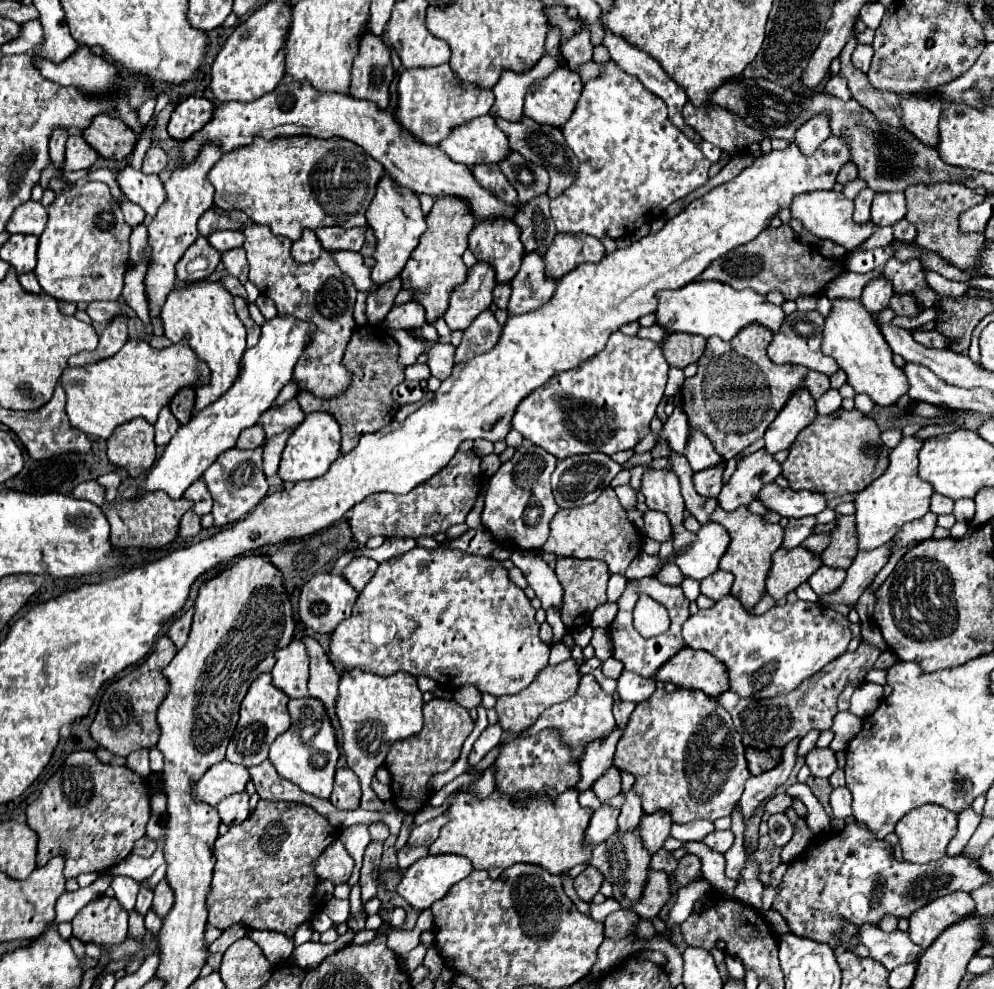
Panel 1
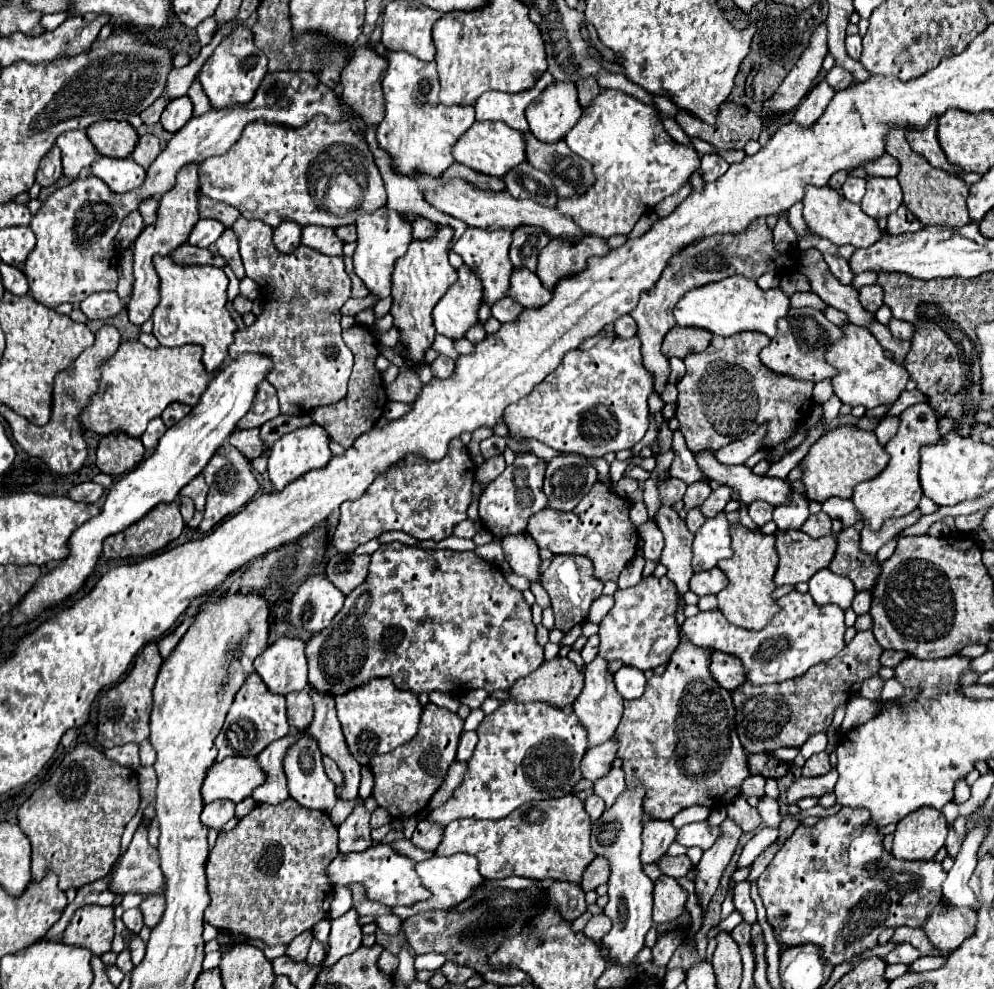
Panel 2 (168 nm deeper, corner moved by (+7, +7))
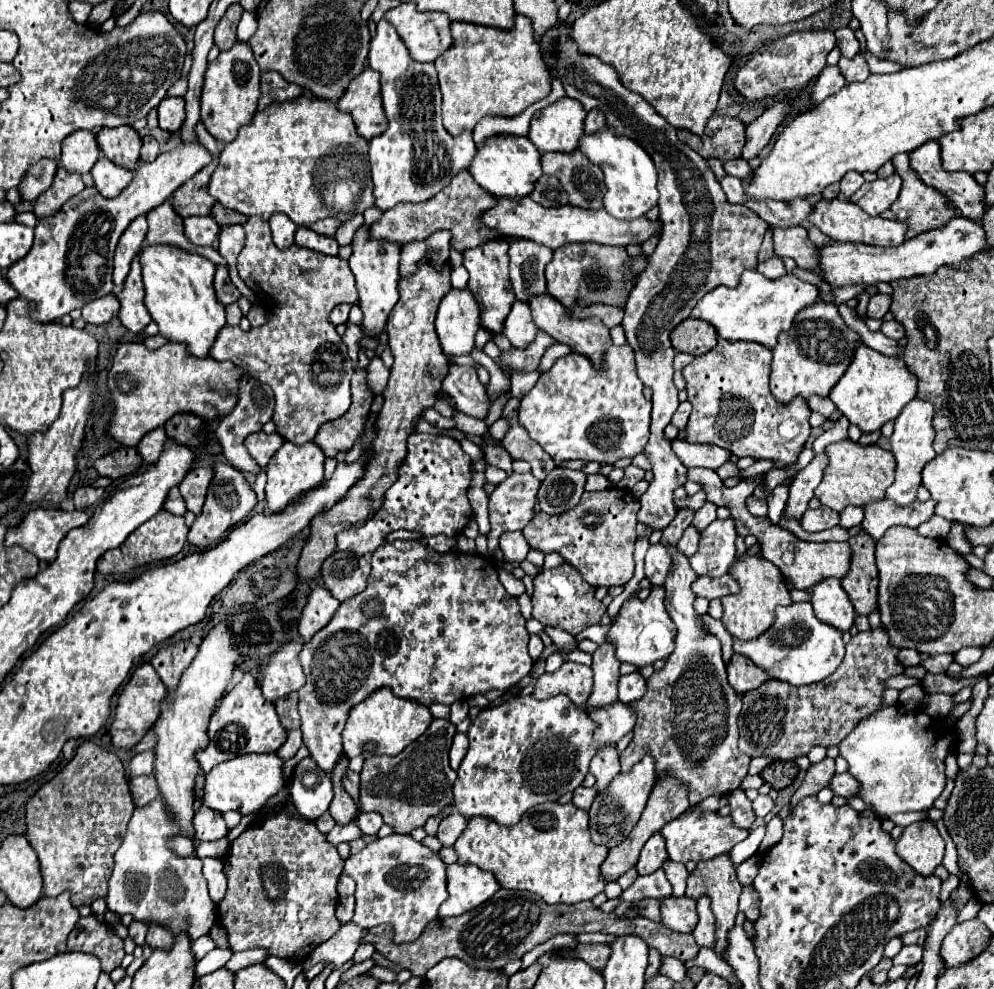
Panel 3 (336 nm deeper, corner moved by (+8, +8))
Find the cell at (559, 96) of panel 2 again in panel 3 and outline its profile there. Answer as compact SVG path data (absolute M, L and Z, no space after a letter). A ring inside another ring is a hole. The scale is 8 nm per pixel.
M564 97L534 115L528 137L540 153L572 153L584 135L584 115L576 99Z

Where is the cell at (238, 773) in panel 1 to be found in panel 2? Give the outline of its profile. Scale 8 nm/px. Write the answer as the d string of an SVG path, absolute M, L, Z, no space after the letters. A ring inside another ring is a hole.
M233 756L209 766L201 796L209 804L219 798L229 798L233 802L241 802L251 796L251 790L265 782L263 772L259 770L255 758Z

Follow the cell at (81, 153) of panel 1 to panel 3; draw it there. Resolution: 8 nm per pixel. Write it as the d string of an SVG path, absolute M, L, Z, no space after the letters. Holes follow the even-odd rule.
M74 131L62 141L60 163L64 169L74 173L88 173L100 157L100 147L96 143L94 131Z

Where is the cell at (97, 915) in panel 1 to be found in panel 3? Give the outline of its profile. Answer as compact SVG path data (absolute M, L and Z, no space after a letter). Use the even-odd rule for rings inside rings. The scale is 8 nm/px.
M94 915L82 917L74 931L68 937L68 951L92 953L100 959L102 971L112 973L120 967L124 959L124 943L122 939L104 923L100 923Z

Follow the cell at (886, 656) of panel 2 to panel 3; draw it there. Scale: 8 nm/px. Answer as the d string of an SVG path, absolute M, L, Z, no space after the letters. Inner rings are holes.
M900 649L898 659L902 665L912 667L912 665L920 665L924 659L928 659L928 655L920 655L918 651L912 651L912 649Z

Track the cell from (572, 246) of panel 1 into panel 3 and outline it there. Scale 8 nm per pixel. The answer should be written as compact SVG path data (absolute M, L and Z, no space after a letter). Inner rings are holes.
M598 243L564 245L554 251L552 263L548 263L546 267L548 293L558 299L564 307L572 307L576 299L580 299L580 303L608 303L624 307L634 287L634 281L626 279L626 275L630 273L628 259L630 255L624 247L610 247Z

